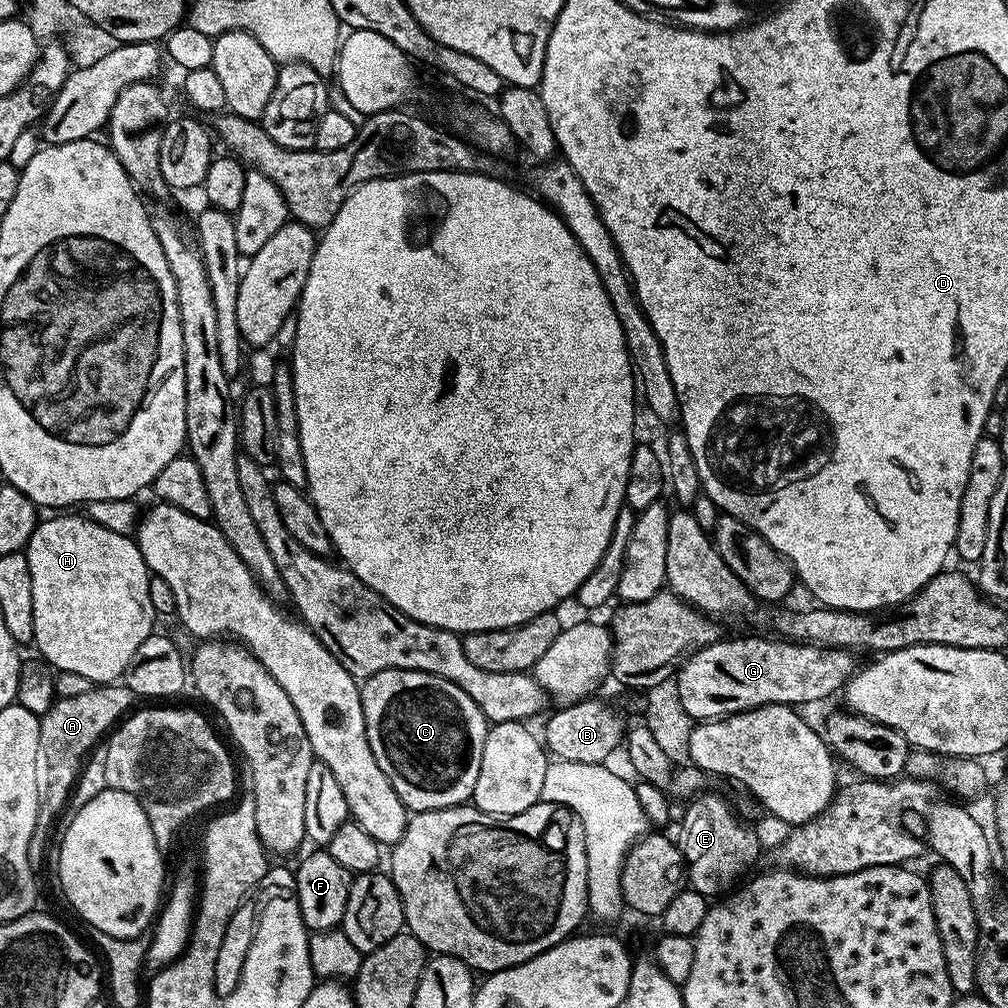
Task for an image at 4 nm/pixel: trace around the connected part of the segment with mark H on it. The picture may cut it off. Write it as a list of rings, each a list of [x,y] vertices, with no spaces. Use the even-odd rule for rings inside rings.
[[[52,514],[49,515],[52,516],[49,520],[41,519],[36,525],[34,534],[30,534],[30,542],[26,549],[26,555],[30,562],[30,586],[34,590],[34,648],[41,652],[39,655],[57,673],[82,674],[82,678],[89,680],[93,686],[110,684],[123,677],[130,658],[134,658],[134,650],[138,650],[138,646],[142,646],[142,642],[146,642],[146,638],[153,635],[155,628],[152,627],[155,626],[156,620],[158,621],[158,614],[150,602],[152,576],[132,536],[114,534],[114,530],[106,530],[106,526],[98,526],[98,522],[88,519],[84,514],[68,515],[72,514]]]

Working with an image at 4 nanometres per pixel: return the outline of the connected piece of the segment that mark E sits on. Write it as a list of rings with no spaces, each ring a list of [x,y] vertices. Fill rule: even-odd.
[[[699,793],[687,803],[689,806],[676,844],[684,856],[689,885],[703,896],[714,898],[716,894],[727,893],[755,862],[760,852],[760,840],[750,827],[738,821],[720,795],[706,793]]]

